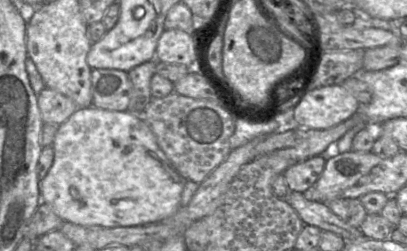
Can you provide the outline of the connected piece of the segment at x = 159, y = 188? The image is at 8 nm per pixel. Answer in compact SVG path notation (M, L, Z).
M94 106L78 107L78 109L62 124L58 126L53 144L54 161L46 176L39 181L41 201L48 204L53 211L64 221L75 225L90 227L101 226L105 228L140 226L158 223L180 208L181 195L185 181L174 169L164 152L160 149L156 137L142 115L134 115L128 111L110 111Z

